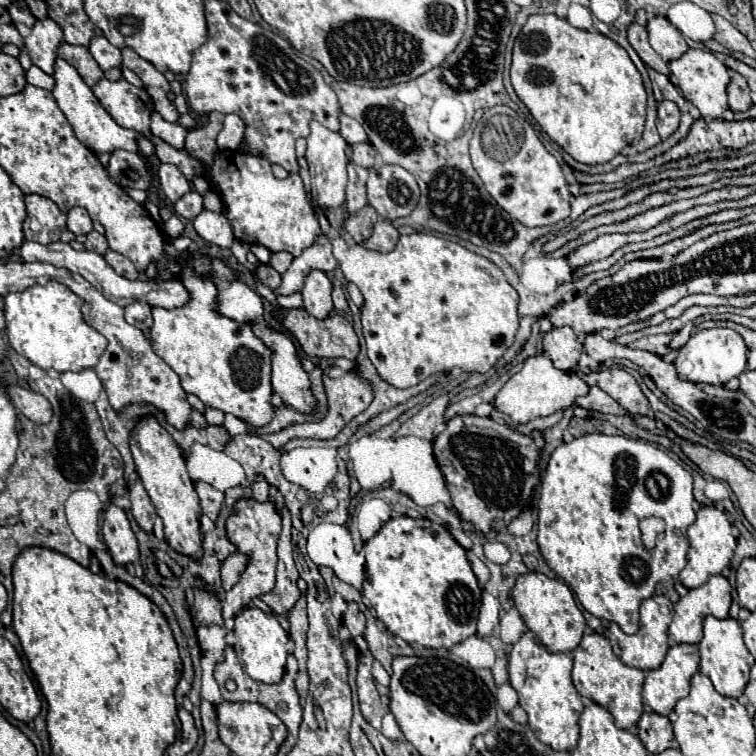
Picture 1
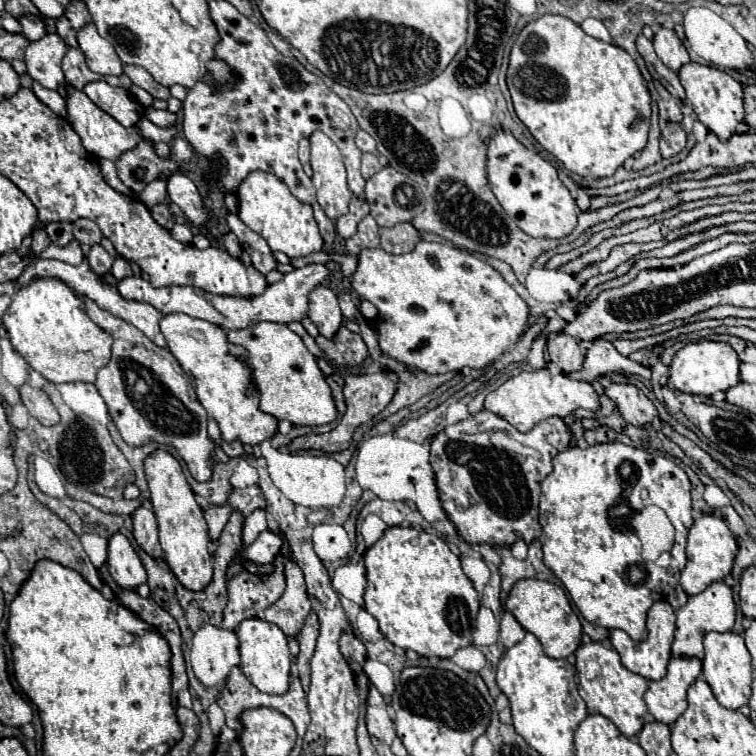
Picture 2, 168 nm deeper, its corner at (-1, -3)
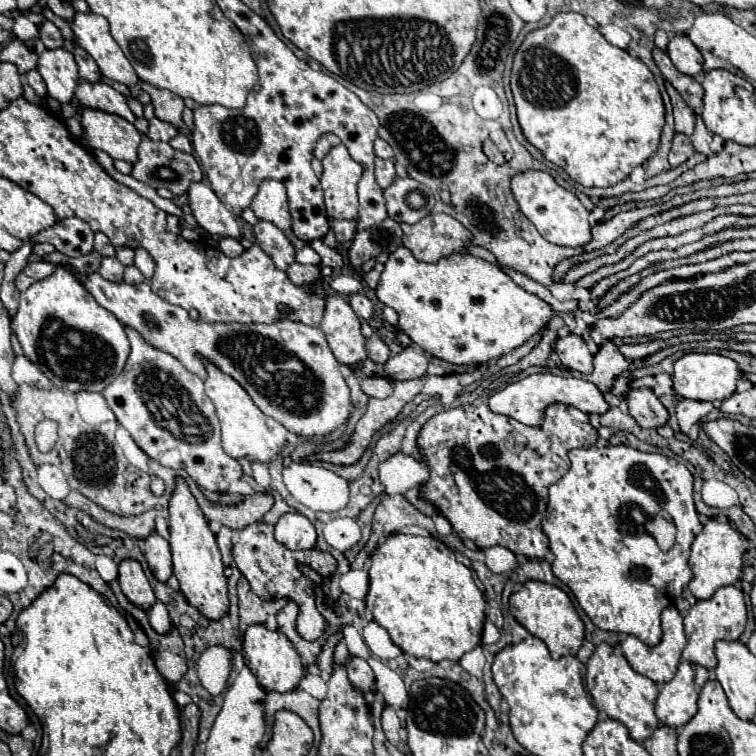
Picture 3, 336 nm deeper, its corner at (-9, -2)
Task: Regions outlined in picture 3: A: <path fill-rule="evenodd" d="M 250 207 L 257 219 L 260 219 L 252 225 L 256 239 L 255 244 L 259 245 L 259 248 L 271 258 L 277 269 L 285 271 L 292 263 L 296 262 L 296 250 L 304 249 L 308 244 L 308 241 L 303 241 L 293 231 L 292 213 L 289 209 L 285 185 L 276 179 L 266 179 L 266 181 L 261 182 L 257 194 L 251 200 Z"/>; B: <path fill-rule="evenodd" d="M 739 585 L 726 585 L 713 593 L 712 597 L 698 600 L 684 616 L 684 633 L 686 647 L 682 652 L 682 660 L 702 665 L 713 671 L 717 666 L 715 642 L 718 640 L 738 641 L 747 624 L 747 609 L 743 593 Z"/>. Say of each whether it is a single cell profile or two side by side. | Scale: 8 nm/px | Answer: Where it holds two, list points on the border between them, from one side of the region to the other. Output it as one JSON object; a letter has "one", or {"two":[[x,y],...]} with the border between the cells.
{"A":{"two":[[260,220],[272,222],[296,249]]},"B":"one"}

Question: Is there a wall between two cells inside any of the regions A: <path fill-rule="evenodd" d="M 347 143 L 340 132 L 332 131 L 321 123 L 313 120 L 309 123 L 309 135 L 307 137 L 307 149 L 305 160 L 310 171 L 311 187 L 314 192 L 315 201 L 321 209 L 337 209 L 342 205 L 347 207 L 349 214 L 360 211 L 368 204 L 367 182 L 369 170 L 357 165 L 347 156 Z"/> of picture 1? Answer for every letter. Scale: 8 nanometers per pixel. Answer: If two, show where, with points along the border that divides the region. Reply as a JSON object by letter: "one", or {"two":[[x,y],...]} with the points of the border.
{"A":{"two":[[349,159],[346,163],[347,183],[344,204]]}}

